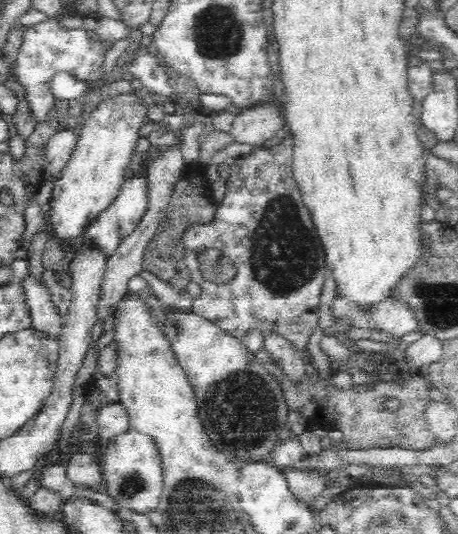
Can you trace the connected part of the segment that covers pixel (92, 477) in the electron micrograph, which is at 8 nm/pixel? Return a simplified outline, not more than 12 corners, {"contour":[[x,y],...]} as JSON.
{"contour":[[89,452],[73,453],[65,466],[78,489],[101,480],[100,462]]}

